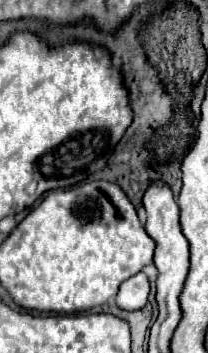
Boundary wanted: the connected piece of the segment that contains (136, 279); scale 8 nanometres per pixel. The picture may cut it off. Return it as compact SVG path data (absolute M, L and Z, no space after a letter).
M139 272L121 284L115 304L123 310L141 310L149 300L149 292L151 292L151 286L149 286L147 274Z

